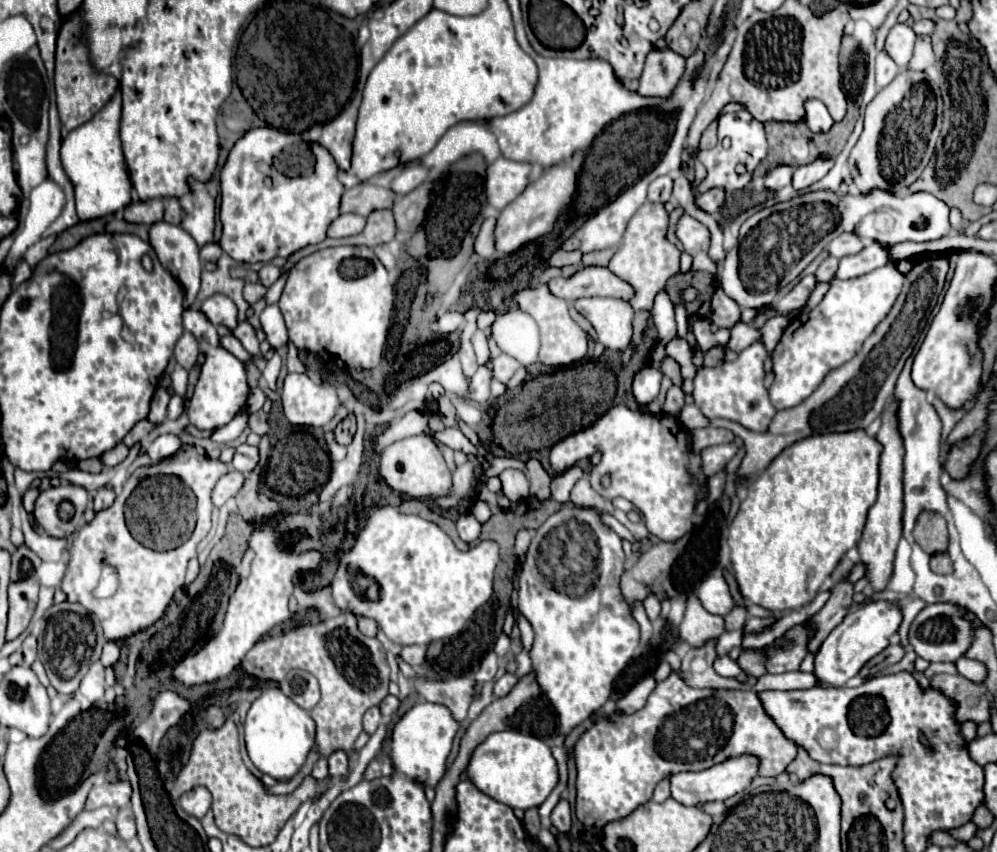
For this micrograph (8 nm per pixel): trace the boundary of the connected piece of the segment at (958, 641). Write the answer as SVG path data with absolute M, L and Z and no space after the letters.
M936 602L926 606L912 622L908 634L916 654L928 662L956 662L958 658L962 658L970 650L976 630L972 620L966 618L966 614L968 614L966 608L950 602Z

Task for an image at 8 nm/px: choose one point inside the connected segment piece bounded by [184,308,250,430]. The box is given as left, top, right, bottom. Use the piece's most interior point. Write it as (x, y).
(221, 392)

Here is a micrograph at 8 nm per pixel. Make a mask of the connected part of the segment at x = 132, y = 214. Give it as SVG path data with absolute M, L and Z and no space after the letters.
M160 198L154 200L144 200L138 204L128 204L124 208L124 220L134 222L134 224L154 224L160 222L164 214L164 202Z

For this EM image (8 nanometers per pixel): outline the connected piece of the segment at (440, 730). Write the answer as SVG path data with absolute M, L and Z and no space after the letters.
M418 704L410 708L394 726L390 756L396 772L416 780L418 784L436 786L446 774L446 758L460 724L452 718L450 710L440 704Z

